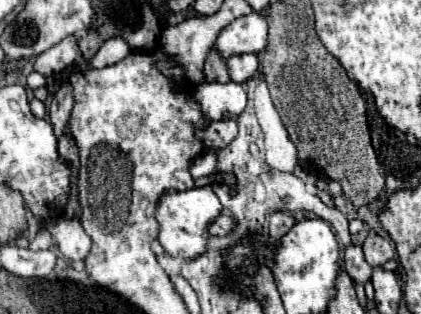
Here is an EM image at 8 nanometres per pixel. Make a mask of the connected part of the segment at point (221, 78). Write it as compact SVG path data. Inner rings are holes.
M210 48L210 54L206 56L206 66L204 66L206 82L230 82L228 70L226 70L226 58L216 48Z

